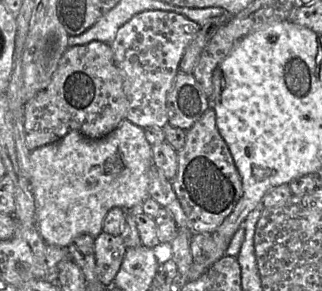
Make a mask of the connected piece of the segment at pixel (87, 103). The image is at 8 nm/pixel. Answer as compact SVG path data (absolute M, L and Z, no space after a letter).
M93 41L68 48L50 84L25 104L24 129L30 151L53 144L72 131L98 140L112 133L126 118L128 101L110 44Z

